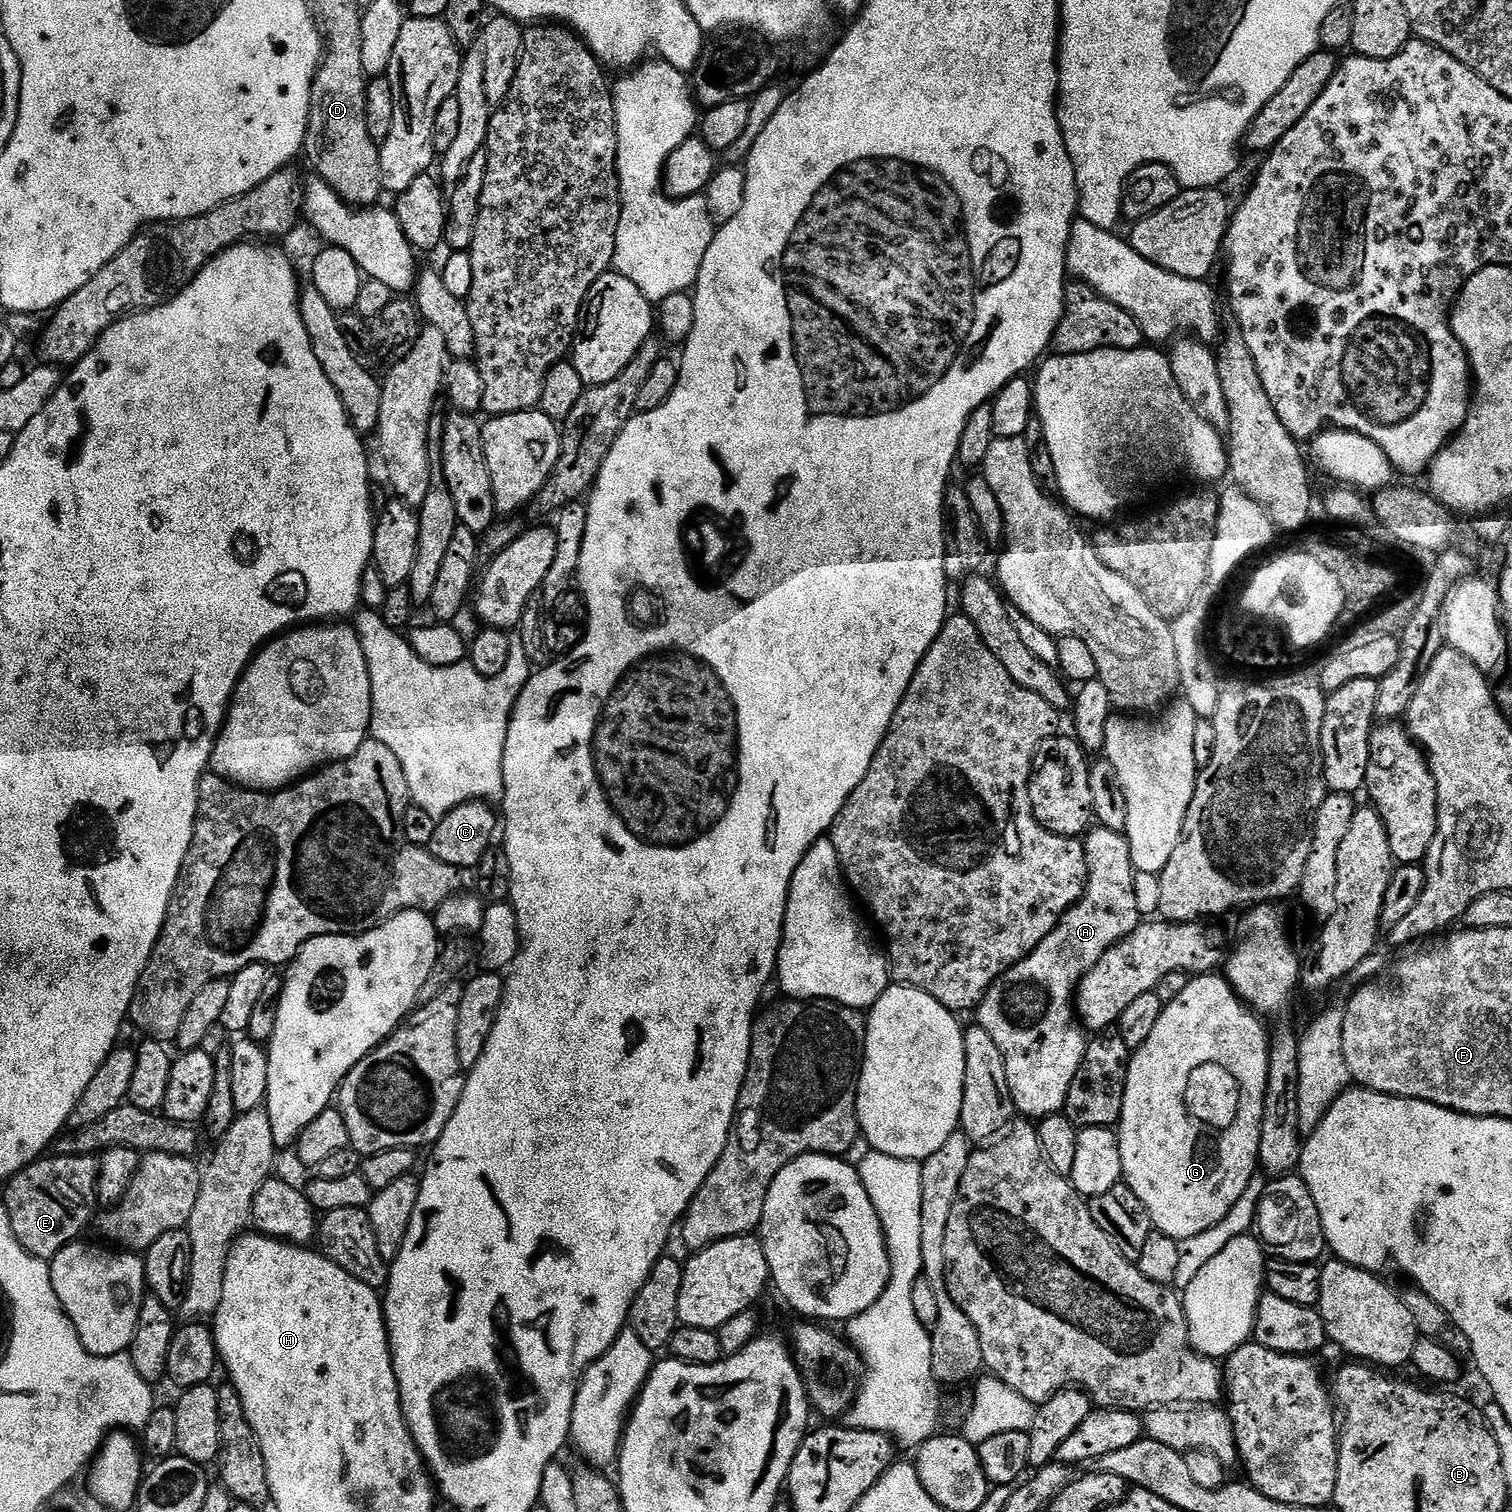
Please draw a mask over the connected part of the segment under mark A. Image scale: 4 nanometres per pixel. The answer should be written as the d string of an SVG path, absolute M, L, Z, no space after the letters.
M1096 826L1087 833L1084 849L1089 871L1084 897L1056 923L1053 932L1042 938L1042 942L1029 956L1019 960L1013 968L1006 969L996 979L978 1005L979 1027L984 1028L990 1038L994 1038L1006 1062L1006 1082L1010 1082L1012 1107L1021 1117L1036 1122L1045 1116L1063 1113L1070 1082L1074 1082L1074 1074L1078 1074L1078 1066L1084 1057L1086 1036L1074 1011L1077 984L1102 958L1102 954L1106 954L1106 950L1110 950L1118 941L1125 940L1142 922L1140 904L1136 901L1138 876L1132 867L1127 836L1123 832Z

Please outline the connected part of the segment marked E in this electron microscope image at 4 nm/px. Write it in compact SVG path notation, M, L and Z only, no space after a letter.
M57 1156L35 1160L26 1166L18 1175L3 1185L2 1203L10 1214L10 1226L14 1230L14 1238L18 1238L25 1250L39 1260L51 1262L66 1245L79 1241L88 1223L93 1223L98 1212L96 1202L96 1179L98 1178L98 1160L96 1156Z

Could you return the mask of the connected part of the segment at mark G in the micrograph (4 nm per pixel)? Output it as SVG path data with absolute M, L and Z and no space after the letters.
M1205 974L1192 976L1182 994L1178 994L1173 1001L1165 1003L1162 1018L1158 1018L1150 1038L1142 1042L1142 1046L1131 1053L1128 1062L1128 1077L1126 1078L1126 1094L1118 1125L1118 1139L1122 1154L1123 1183L1128 1185L1134 1194L1138 1194L1138 1202L1146 1206L1152 1219L1152 1227L1157 1232L1166 1234L1175 1240L1194 1238L1203 1231L1218 1226L1229 1214L1238 1198L1242 1197L1246 1186L1250 1184L1252 1176L1257 1175L1260 1155L1258 1142L1260 1141L1260 1127L1262 1126L1262 1110L1264 1109L1264 1095L1266 1094L1266 1078L1268 1077L1268 1045L1270 1032L1264 1029L1265 1021L1253 1012L1227 979L1220 974Z

